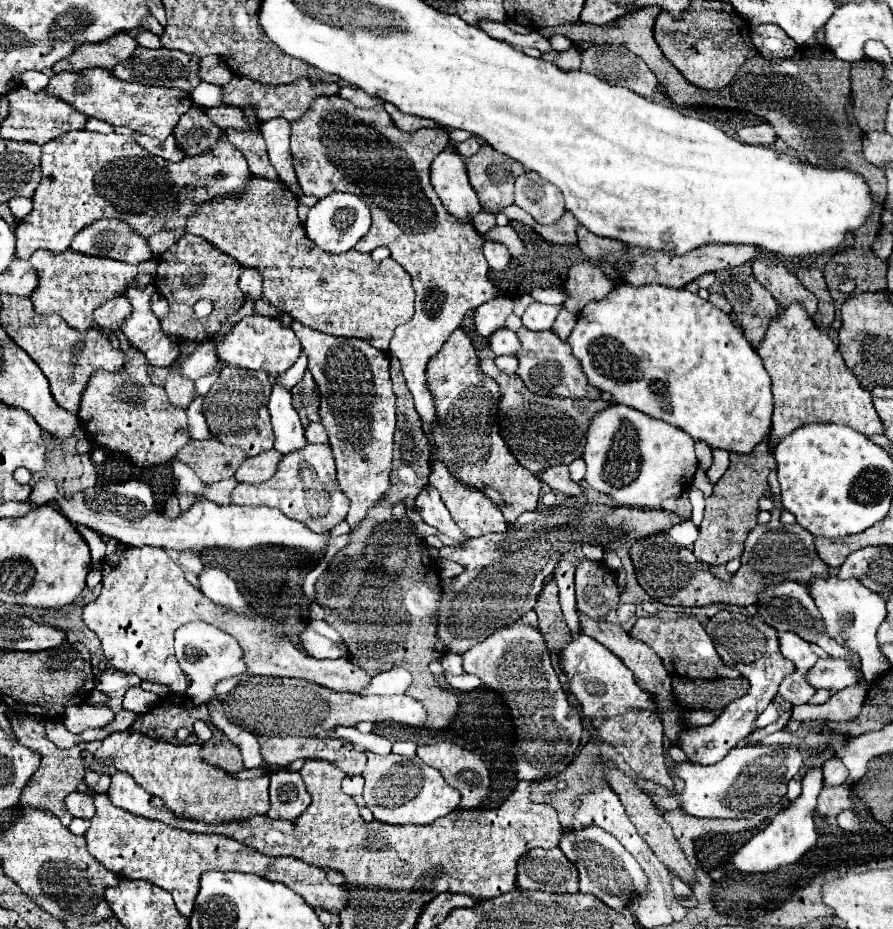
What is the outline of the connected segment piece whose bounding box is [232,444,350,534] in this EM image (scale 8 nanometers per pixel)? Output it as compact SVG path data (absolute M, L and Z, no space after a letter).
M306 444L304 450L284 454L270 480L260 484L238 484L232 490L232 502L246 506L274 506L318 534L330 532L340 524L350 508L348 496L338 486L334 456L328 444Z

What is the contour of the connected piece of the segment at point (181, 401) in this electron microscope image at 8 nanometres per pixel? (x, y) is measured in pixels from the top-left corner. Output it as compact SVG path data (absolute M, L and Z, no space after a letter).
M170 374L166 384L166 394L170 398L170 404L176 408L188 408L188 404L194 400L196 392L194 392L194 382L188 378L182 378L180 374Z

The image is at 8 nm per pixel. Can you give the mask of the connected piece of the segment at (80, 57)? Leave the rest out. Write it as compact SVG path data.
M122 32L120 36L112 36L112 40L106 40L104 44L84 44L80 52L74 52L68 60L60 60L56 68L58 72L82 72L86 68L106 68L112 70L116 64L128 60L132 52L138 48L138 42Z

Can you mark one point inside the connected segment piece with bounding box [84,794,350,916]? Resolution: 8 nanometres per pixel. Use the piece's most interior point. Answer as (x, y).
(135, 848)

